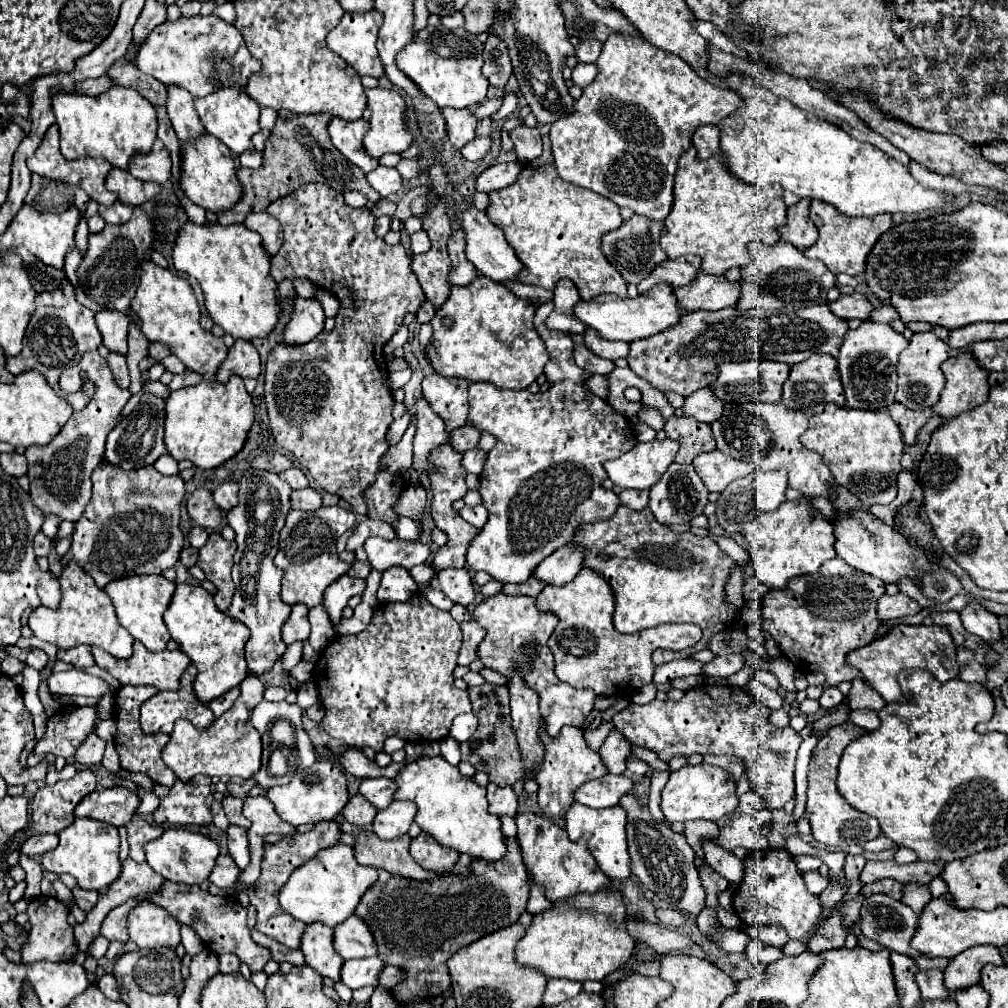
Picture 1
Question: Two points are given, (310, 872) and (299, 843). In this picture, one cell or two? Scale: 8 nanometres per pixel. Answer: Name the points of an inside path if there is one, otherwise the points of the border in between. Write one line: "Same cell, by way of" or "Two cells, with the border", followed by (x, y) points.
Two cells, with the border (307, 925), (301, 920), (296, 920), (296, 918), (289, 915), (281, 907), (278, 894), (296, 868), (315, 858), (322, 850), (340, 843)

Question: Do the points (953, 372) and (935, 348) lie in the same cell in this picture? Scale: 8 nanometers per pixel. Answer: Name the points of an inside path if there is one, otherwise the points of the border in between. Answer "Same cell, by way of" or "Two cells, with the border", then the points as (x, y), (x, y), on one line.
Two cells, with the border (931, 412), (932, 406), (935, 406), (939, 402), (940, 394), (942, 393), (942, 390), (945, 386), (944, 373), (941, 369), (942, 364), (950, 357)

